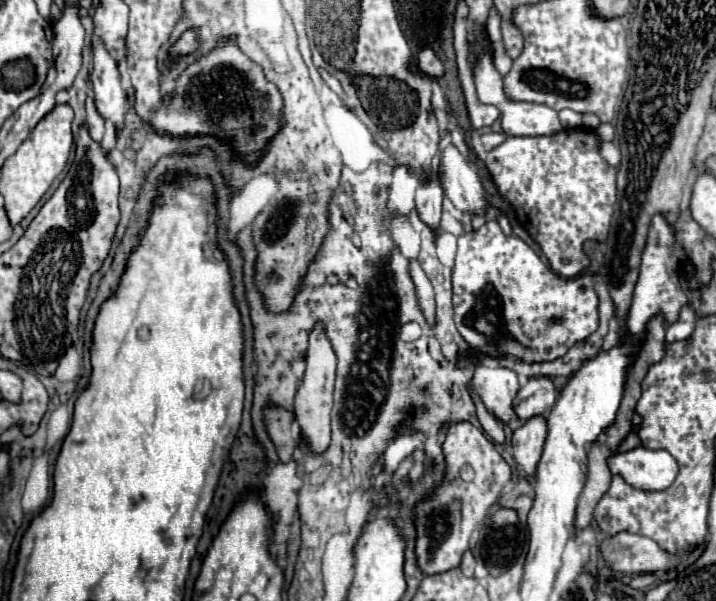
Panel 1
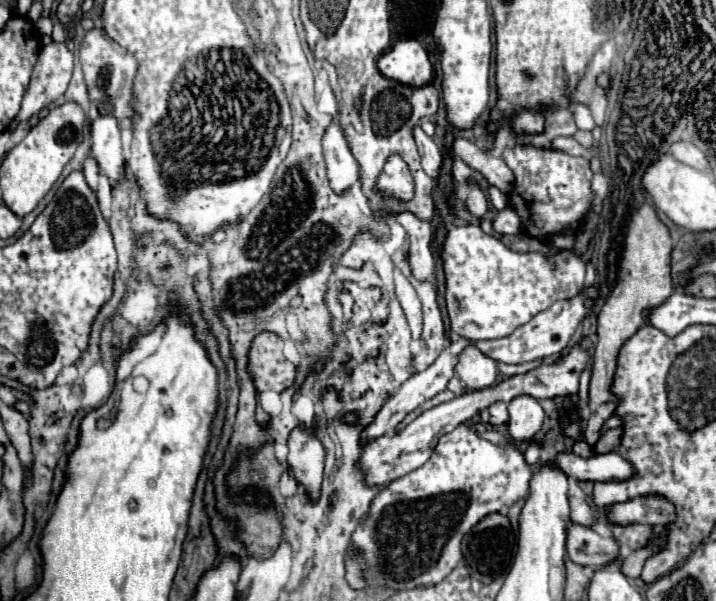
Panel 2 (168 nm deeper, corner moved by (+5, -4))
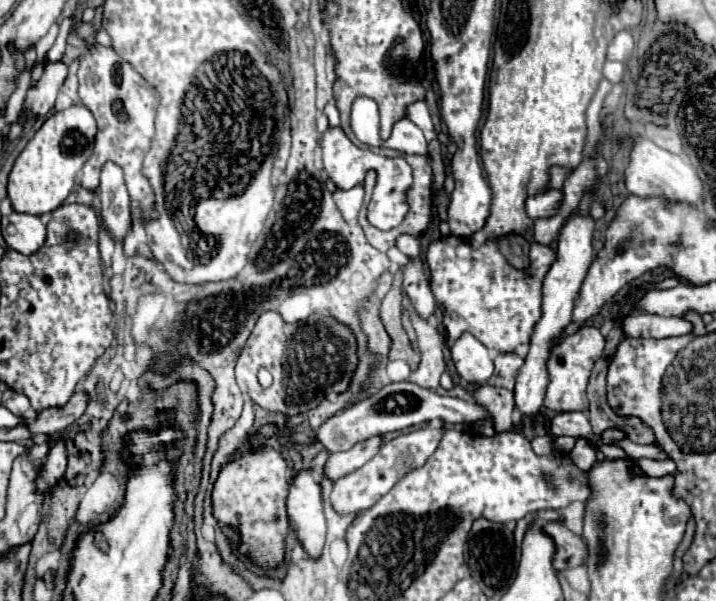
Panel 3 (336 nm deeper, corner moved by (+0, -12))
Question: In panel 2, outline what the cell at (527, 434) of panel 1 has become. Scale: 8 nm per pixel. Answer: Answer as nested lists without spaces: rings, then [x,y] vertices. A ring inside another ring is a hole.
[[[520,396],[508,404],[510,420],[508,420],[508,432],[516,444],[530,444],[532,438],[542,428],[544,412],[536,398],[532,396]]]

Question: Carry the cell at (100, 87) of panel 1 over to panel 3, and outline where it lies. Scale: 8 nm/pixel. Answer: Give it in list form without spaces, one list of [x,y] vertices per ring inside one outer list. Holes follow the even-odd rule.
[[[105,164],[97,196],[101,202],[101,222],[105,230],[115,242],[123,242],[131,228],[131,200],[125,188],[123,172],[117,164]]]

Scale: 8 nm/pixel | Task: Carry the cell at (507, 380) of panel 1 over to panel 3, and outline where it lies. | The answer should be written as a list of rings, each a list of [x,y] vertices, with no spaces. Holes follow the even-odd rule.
[[[469,332],[455,340],[451,346],[451,358],[455,362],[457,374],[469,384],[483,384],[493,374],[493,360],[489,350]]]

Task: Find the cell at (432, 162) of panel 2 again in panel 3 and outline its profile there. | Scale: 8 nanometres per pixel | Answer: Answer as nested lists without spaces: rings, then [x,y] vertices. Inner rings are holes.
[[[401,118],[393,124],[391,136],[385,140],[383,146],[395,148],[405,154],[427,154],[427,140],[409,118]]]

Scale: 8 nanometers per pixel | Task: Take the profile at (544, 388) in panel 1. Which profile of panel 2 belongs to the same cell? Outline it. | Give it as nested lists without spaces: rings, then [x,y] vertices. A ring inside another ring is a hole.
[[[500,402],[500,404],[492,404],[492,408],[480,412],[480,420],[484,424],[492,424],[492,426],[500,426],[500,424],[506,424],[510,420],[510,414],[508,414],[508,404],[506,402]]]

